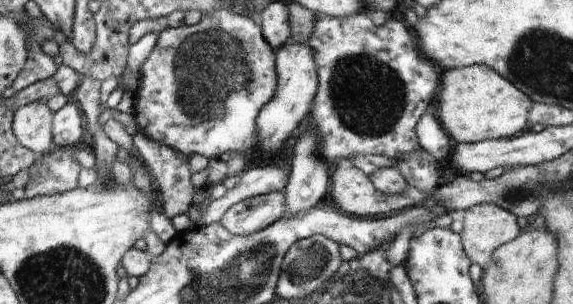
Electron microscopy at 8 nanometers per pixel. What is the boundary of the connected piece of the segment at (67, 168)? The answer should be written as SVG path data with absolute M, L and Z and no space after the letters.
M57 147L36 157L27 169L29 181L24 186L25 199L39 195L58 195L76 189L79 162L71 158L71 148Z

